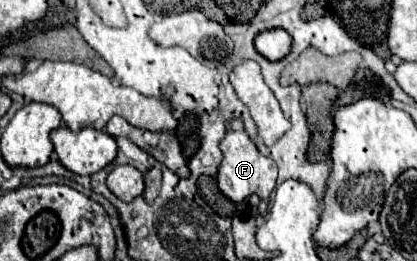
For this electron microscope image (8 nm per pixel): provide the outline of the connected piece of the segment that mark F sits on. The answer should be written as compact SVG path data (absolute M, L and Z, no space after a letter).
M230 120L226 122L226 136L220 142L220 150L224 154L220 166L218 166L218 188L220 192L230 198L232 202L242 202L244 198L248 198L250 194L256 194L262 200L260 206L260 214L266 214L268 208L268 196L274 190L276 184L276 168L274 168L274 160L262 156L254 142L248 138L248 134L244 132L242 120Z

